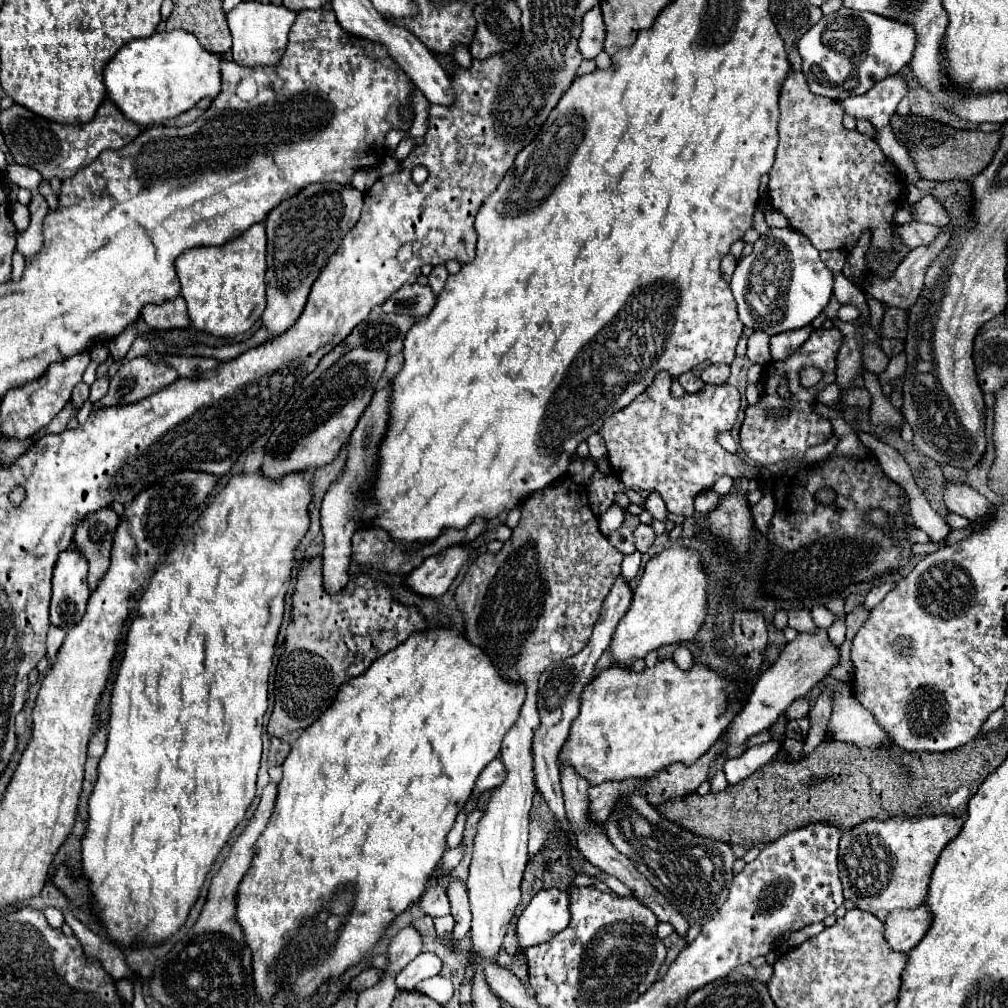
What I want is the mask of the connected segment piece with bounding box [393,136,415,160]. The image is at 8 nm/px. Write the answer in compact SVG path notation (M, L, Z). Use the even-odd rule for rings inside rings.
M407 136L407 138L403 138L403 140L399 142L399 146L397 146L395 154L393 154L393 156L395 156L395 160L403 160L403 158L411 152L411 148L413 148L413 146L415 146L415 140L413 140L413 138L409 138L409 136Z

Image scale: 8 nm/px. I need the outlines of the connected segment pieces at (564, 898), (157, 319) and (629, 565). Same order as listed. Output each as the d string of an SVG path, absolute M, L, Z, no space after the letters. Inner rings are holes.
M561 890L539 892L517 918L517 944L523 950L547 942L569 924L569 896Z
M181 296L167 300L163 304L147 304L141 310L141 318L153 330L173 330L173 328L189 328L187 306Z
M635 550L633 554L627 554L623 558L623 568L621 568L621 574L625 576L625 580L633 580L635 574L639 572L639 564L641 564L641 554Z

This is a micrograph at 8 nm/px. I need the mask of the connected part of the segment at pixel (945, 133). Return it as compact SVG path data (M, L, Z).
M899 116L891 118L893 132L901 144L909 150L909 156L915 164L915 170L925 180L955 180L971 178L979 174L993 158L999 146L999 132L979 132L979 130L955 130L947 124L941 124L923 116Z

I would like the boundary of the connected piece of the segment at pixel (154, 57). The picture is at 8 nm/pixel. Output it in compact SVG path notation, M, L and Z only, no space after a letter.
M173 30L173 32L155 32L149 38L133 40L125 44L105 66L103 70L103 84L107 90L107 98L115 102L115 106L121 110L121 114L135 122L141 128L159 126L167 118L177 118L189 108L193 108L201 98L215 98L221 90L221 74L219 74L219 62L221 56L213 54L191 36L191 32L185 30Z

